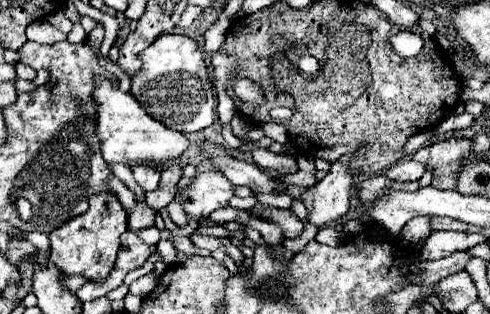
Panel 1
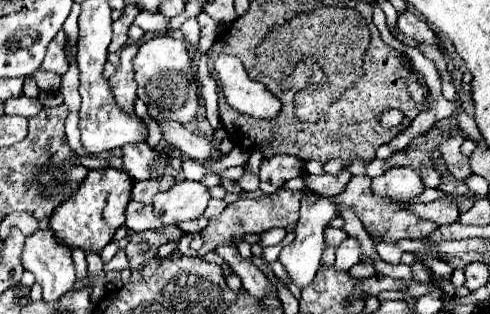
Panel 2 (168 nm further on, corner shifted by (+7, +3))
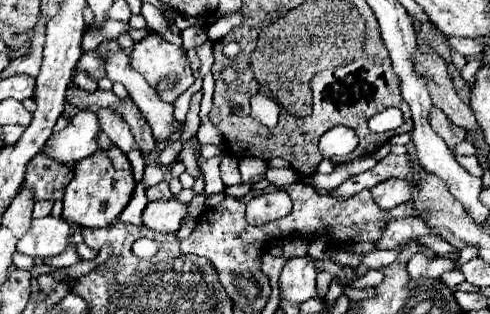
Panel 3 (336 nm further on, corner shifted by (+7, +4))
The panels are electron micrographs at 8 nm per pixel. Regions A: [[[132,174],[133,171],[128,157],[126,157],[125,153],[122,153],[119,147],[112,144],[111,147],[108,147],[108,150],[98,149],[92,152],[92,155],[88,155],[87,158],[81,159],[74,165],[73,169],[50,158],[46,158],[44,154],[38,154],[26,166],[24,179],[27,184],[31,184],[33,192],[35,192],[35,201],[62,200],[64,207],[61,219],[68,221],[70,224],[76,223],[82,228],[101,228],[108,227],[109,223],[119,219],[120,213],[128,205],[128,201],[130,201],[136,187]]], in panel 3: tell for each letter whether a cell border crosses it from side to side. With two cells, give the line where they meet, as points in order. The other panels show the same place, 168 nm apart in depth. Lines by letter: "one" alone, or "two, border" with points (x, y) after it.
A: two, border (72, 169), (72, 175), (63, 190), (62, 199)

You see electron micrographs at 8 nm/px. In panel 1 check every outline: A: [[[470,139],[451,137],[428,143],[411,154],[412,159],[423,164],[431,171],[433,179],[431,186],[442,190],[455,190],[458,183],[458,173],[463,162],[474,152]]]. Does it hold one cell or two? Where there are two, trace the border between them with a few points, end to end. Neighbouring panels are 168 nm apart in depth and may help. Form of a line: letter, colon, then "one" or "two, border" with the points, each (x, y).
A: one

